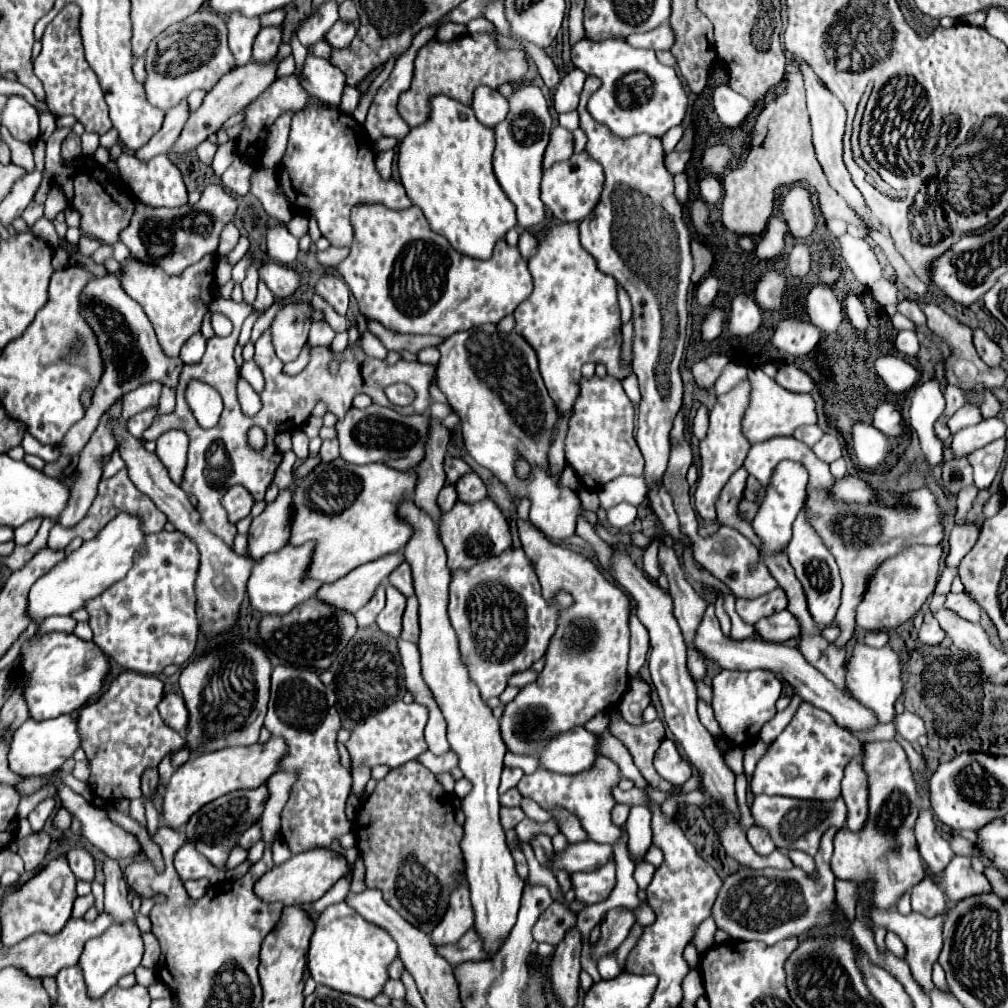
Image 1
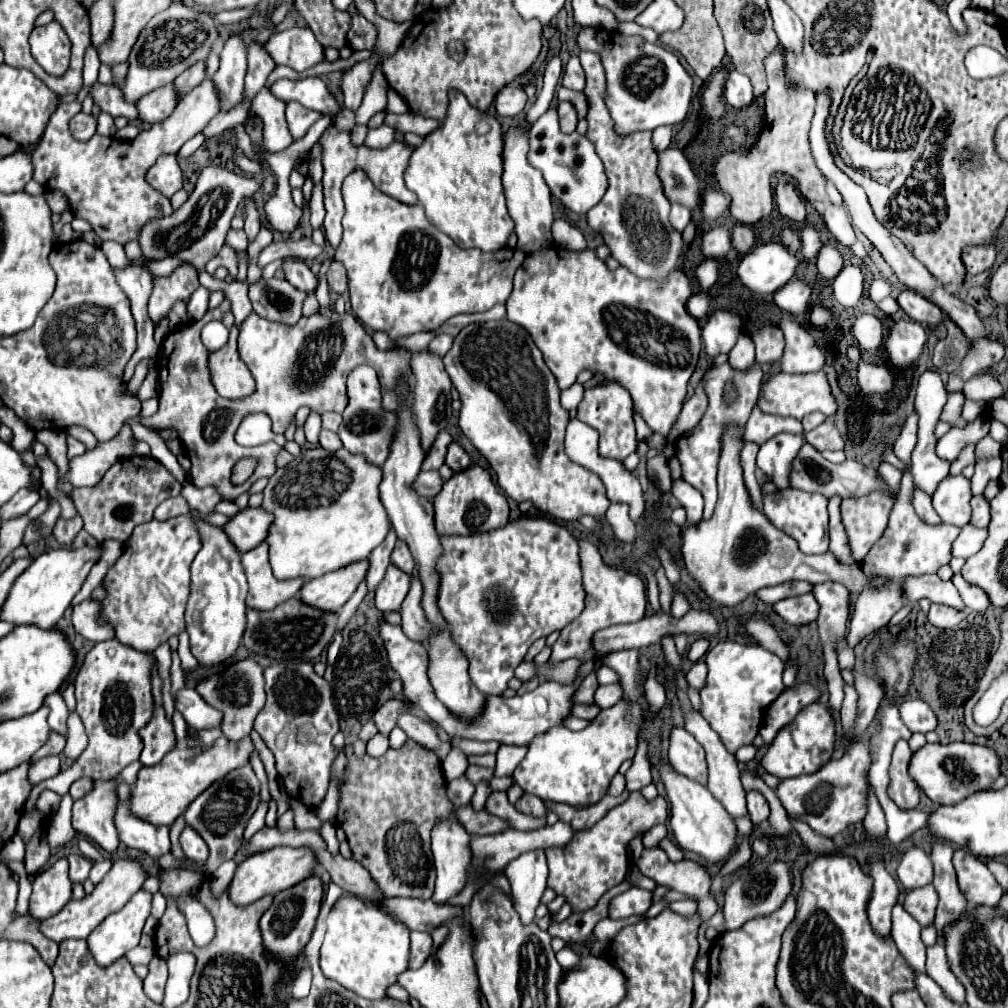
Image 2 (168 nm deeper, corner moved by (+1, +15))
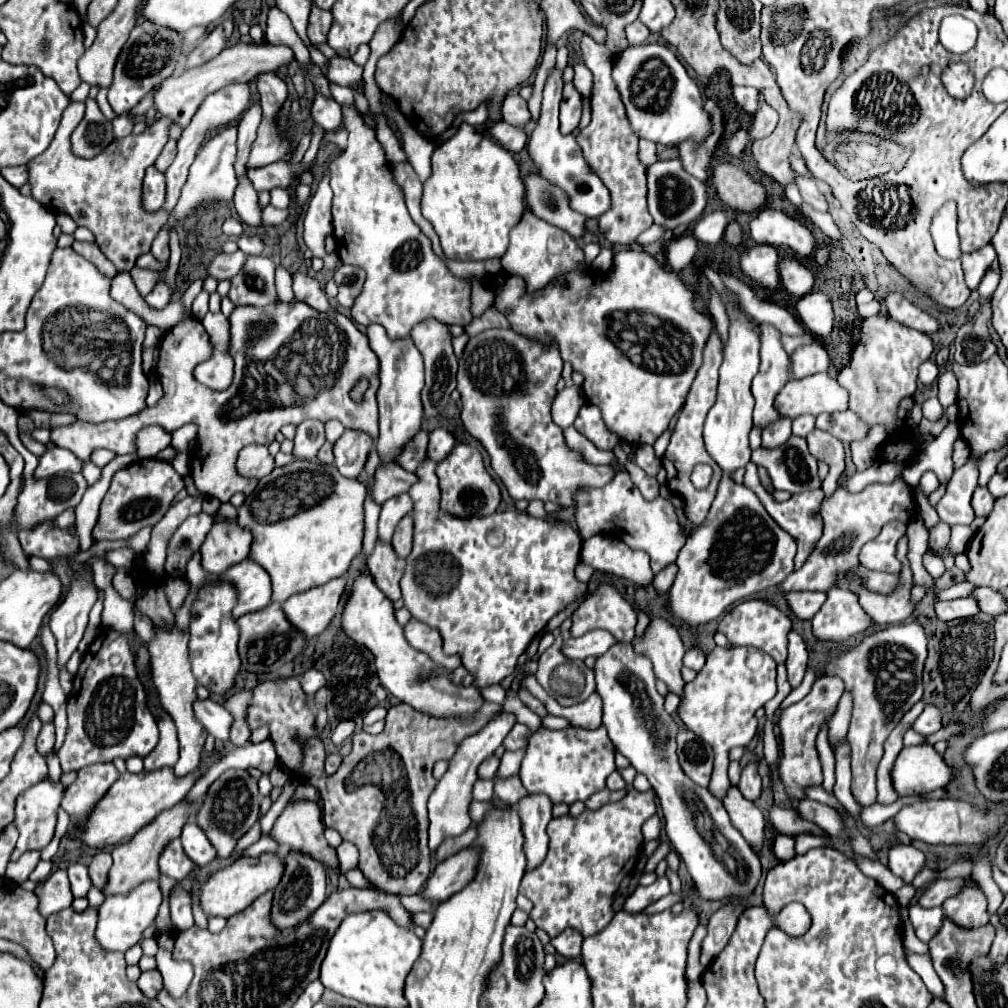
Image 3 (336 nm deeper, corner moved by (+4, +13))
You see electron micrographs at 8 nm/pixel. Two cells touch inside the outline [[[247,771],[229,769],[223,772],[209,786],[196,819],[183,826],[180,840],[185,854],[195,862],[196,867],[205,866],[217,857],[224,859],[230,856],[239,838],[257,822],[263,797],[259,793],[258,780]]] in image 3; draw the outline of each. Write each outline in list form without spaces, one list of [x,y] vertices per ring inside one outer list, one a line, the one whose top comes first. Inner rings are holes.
[[[229,769],[223,772],[209,786],[202,800],[201,809],[196,815],[197,825],[216,847],[218,858],[230,856],[239,838],[251,830],[259,818],[259,807],[263,797],[259,793],[258,780],[247,771],[247,769]]]
[[[195,820],[189,821],[186,826],[183,826],[180,840],[185,854],[195,862],[198,868],[209,864],[218,857],[216,847]]]

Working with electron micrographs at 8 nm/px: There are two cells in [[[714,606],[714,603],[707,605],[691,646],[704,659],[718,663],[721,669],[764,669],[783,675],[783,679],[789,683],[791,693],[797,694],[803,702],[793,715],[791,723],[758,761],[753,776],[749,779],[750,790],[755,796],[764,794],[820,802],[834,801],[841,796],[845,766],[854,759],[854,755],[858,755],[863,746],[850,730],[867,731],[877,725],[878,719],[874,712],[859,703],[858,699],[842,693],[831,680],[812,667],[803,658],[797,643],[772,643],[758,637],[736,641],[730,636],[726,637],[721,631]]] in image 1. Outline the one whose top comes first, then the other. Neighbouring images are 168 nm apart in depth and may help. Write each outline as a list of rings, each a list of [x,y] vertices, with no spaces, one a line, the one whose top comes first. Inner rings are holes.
[[[714,603],[707,605],[691,644],[704,659],[715,661],[721,669],[725,670],[751,671],[753,669],[764,669],[783,675],[783,679],[789,683],[791,693],[797,694],[802,702],[811,703],[812,706],[827,711],[832,718],[835,718],[839,727],[848,730],[867,731],[878,724],[878,719],[870,708],[864,707],[858,699],[842,693],[841,690],[835,687],[834,683],[831,683],[831,680],[825,678],[819,670],[812,667],[803,658],[797,643],[772,643],[758,637],[736,641],[730,636],[726,637],[721,631],[714,606]]]
[[[803,702],[791,723],[758,761],[753,776],[749,779],[750,790],[755,796],[764,794],[832,802],[841,796],[845,766],[854,759],[854,755],[858,755],[862,746],[859,738],[851,734],[850,730],[839,727],[827,711]]]

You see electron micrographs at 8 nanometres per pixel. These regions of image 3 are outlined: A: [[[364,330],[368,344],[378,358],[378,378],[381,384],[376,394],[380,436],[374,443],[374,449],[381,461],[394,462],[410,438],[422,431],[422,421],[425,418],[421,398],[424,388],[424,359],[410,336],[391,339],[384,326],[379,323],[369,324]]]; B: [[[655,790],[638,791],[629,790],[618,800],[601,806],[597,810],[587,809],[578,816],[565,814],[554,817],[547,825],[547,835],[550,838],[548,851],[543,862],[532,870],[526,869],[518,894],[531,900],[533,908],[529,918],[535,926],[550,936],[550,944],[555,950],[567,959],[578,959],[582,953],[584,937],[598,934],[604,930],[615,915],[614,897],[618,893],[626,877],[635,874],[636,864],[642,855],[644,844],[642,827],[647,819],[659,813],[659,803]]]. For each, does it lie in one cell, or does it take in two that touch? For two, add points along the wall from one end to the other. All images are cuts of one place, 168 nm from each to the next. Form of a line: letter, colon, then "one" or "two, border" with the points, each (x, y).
A: one
B: two, border (583, 937), (571, 927), (566, 928), (551, 938)

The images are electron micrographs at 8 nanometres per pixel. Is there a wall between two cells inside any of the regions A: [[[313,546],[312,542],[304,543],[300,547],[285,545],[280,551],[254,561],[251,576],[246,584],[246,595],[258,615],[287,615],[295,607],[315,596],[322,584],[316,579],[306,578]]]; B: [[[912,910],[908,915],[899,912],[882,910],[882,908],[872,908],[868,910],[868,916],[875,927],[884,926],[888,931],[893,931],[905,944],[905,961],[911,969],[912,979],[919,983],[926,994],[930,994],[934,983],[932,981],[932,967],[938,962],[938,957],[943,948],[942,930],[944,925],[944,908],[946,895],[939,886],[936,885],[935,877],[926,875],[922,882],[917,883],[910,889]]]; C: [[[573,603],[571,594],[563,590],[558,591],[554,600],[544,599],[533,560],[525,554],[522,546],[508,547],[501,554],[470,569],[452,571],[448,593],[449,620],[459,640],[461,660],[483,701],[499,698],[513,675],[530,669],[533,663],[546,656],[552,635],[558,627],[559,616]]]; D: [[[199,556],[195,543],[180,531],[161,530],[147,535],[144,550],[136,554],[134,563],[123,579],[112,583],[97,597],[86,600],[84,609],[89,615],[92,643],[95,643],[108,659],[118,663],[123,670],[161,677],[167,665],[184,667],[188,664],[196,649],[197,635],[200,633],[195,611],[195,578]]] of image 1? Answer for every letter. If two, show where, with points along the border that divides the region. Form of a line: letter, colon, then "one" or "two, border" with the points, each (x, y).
A: one
B: two, border (913, 911), (927, 916), (943, 913)
C: one
D: one

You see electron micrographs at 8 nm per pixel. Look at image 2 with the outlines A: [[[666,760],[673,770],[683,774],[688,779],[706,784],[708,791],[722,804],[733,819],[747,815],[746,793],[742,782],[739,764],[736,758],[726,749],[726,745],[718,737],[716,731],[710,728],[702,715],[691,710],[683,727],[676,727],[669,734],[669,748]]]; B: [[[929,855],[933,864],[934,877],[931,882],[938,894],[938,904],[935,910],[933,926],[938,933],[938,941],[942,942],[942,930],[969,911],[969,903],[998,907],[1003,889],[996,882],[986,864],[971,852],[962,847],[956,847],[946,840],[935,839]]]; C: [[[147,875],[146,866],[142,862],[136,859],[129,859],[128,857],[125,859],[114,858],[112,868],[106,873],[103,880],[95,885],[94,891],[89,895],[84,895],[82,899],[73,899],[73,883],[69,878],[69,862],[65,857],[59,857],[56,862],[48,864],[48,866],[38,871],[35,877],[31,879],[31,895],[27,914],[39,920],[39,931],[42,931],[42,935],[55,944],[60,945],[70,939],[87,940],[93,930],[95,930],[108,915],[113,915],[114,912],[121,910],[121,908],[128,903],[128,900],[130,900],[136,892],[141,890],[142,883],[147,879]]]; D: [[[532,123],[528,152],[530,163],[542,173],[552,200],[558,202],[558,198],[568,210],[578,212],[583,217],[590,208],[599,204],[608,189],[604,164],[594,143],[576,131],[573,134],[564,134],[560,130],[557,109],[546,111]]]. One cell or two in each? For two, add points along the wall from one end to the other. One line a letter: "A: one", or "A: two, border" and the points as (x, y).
A: two, border (684, 726), (701, 745), (705, 753), (706, 783)
B: two, border (955, 848), (952, 853), (952, 865), (955, 871), (957, 886), (969, 902)
C: two, border (72, 899), (54, 915), (39, 921)
D: one

